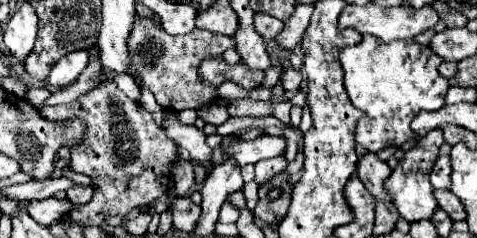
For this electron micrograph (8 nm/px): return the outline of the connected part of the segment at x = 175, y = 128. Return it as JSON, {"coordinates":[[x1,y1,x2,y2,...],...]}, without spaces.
{"coordinates":[[164,111,164,121,162,121,162,129,164,133,178,145,190,151,192,159,198,161,200,165,204,165,206,169,212,167,210,157,212,157,212,149,206,145,206,135,204,131,196,129,194,125,184,125,178,121,178,115,172,111]]}

